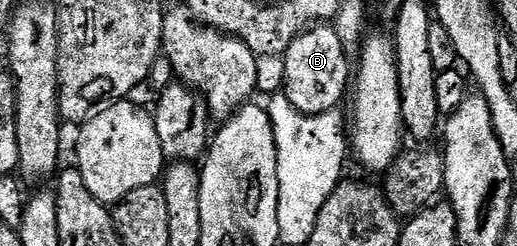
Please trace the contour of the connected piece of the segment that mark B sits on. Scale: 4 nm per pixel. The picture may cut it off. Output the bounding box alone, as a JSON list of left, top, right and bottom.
[282,23,350,117]

